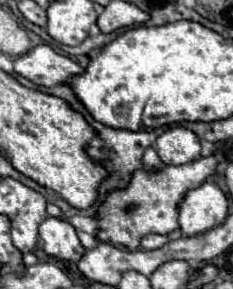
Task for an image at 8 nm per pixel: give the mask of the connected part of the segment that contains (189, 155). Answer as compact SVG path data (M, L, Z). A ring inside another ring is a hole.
M170 128L156 140L156 152L164 164L182 166L200 156L200 140L188 128Z

